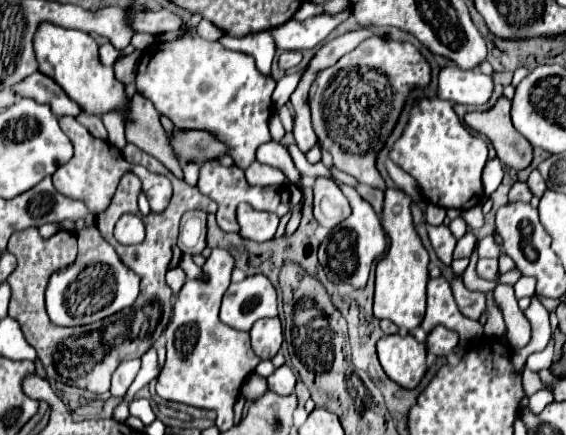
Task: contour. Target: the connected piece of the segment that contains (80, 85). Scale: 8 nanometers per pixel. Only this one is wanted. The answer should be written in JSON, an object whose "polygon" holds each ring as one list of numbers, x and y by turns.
{"polygon":[[41,25,35,35,35,55,39,57,39,71,53,77,85,113,101,117,111,111,125,111,125,125,129,123,131,99,125,93,125,85,115,77,113,67,99,63,99,45,91,35,77,29]]}

